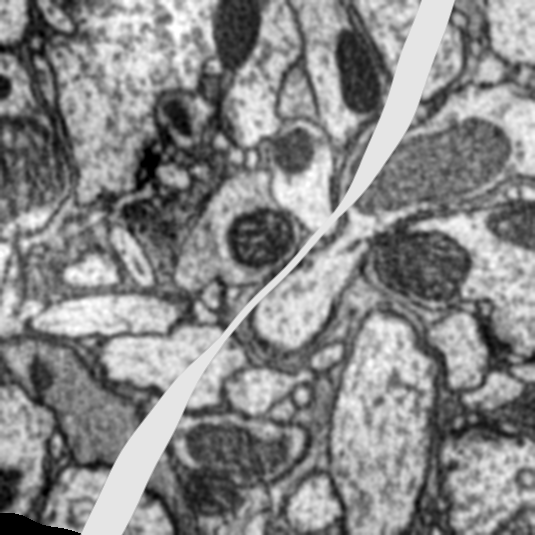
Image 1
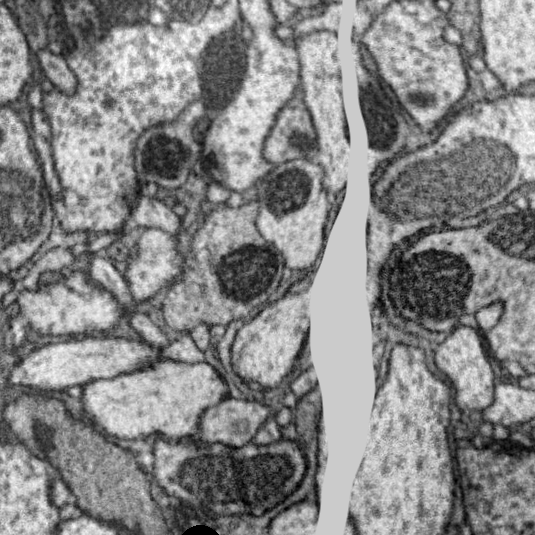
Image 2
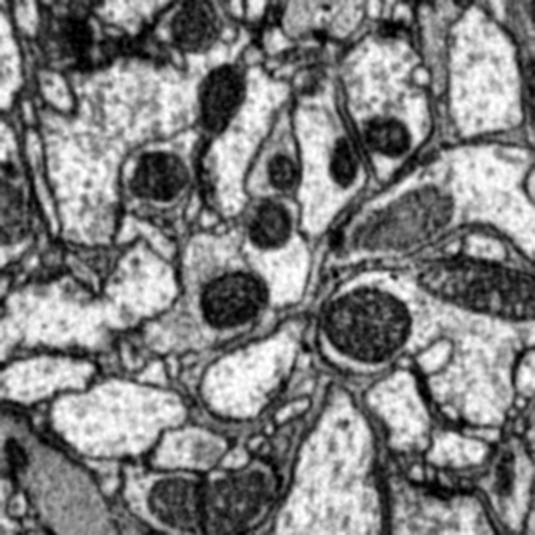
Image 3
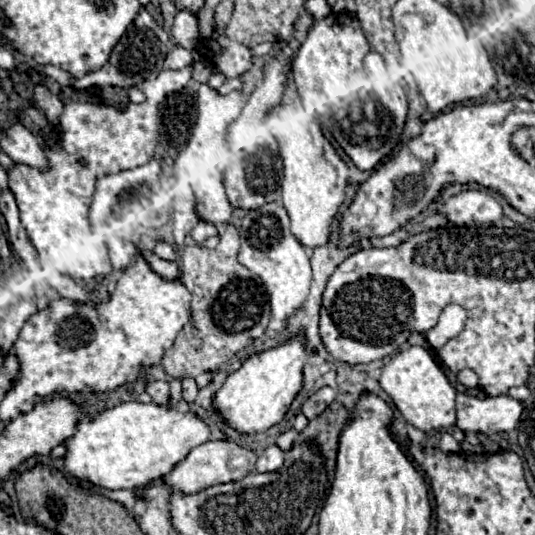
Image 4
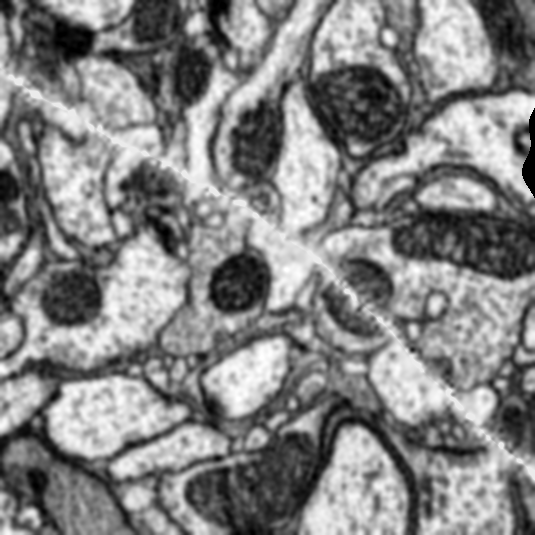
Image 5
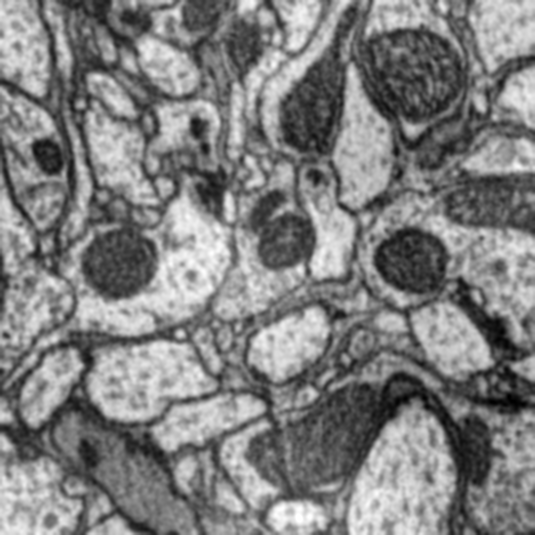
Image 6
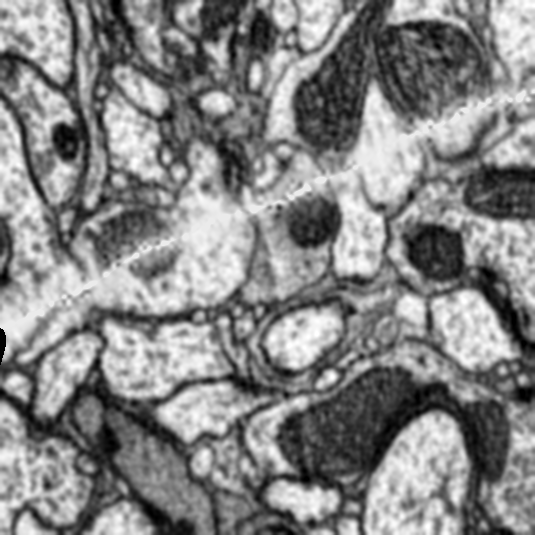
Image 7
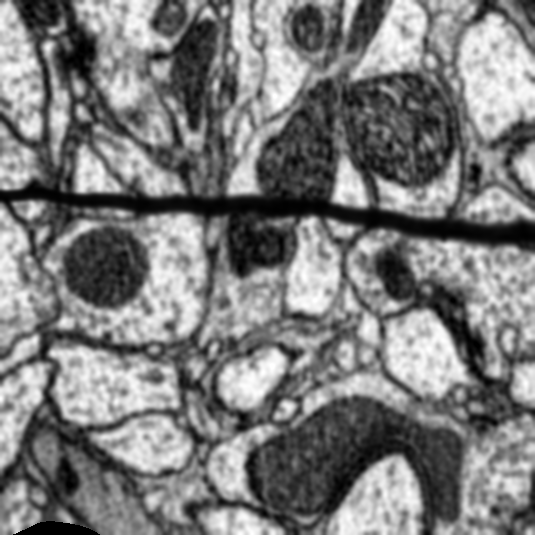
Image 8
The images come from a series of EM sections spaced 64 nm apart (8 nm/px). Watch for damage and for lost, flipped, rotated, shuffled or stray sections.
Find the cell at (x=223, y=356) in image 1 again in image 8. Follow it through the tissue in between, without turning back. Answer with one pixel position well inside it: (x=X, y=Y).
(x=93, y=386)

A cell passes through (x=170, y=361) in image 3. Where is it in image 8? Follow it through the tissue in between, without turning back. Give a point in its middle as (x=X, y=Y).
(x=196, y=366)

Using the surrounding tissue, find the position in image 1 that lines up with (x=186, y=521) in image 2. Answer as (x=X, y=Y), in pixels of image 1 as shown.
(x=205, y=496)

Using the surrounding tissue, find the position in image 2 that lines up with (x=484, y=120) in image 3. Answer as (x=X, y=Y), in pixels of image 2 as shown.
(x=522, y=72)

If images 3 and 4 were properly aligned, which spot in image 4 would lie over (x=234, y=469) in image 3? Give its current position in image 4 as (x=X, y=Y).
(x=270, y=473)

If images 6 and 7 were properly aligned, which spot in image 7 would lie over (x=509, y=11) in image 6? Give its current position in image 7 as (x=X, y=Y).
(x=531, y=9)

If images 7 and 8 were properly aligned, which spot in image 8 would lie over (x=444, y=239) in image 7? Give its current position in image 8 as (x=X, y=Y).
(x=401, y=258)

